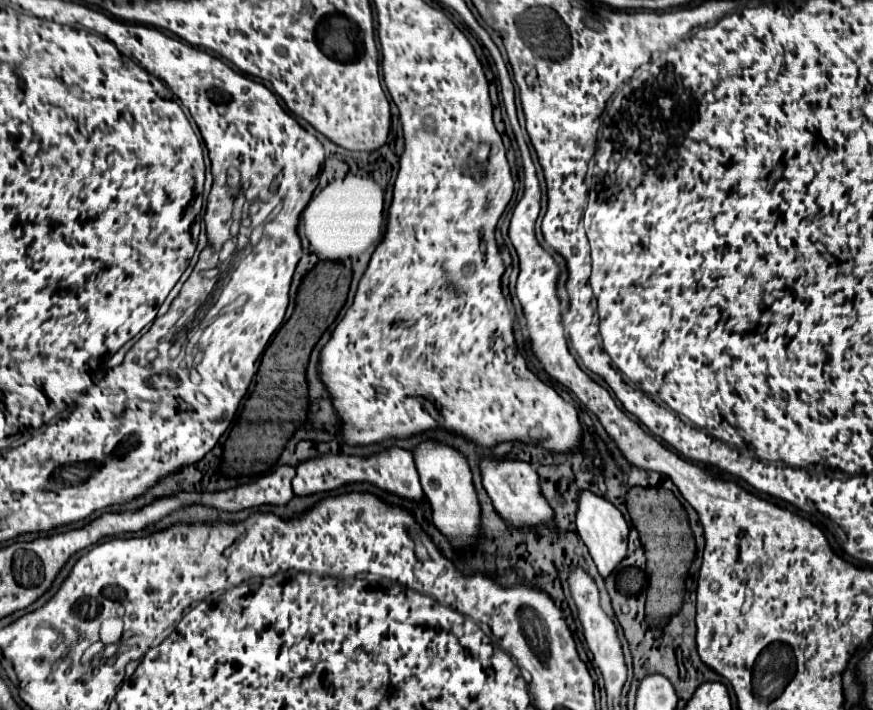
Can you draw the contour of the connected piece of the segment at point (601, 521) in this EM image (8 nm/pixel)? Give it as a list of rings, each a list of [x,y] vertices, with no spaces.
[[[581,491],[579,493],[579,509],[577,509],[577,533],[583,539],[583,543],[587,545],[589,555],[595,561],[599,575],[603,579],[607,579],[627,555],[629,525],[623,519],[621,511],[615,505],[611,505],[607,499],[597,497],[591,491]]]

